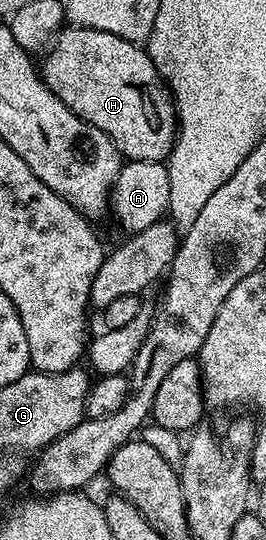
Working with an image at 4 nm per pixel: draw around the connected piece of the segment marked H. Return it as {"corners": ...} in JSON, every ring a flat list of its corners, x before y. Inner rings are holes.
{"corners":[[64,26,56,33,43,56,42,79,44,85,68,109,74,114,78,114,78,118,82,118,90,126,102,130,102,134,106,134,110,138,110,142,114,142,114,146,125,161,167,161,168,156,172,153,172,148,176,145,178,131,176,106,172,102,172,93,168,91,168,85,160,77,154,62,141,45,126,42,126,38,118,38,118,34,106,34,106,30]]}

